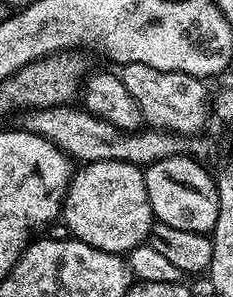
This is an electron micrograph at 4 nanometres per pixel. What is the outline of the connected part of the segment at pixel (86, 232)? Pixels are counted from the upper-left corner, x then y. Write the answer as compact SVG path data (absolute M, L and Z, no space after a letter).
M123 161L86 163L80 169L74 170L73 178L65 188L63 220L70 227L72 238L83 241L95 249L103 249L112 255L124 256L131 249L142 246L148 240L149 230L155 222L151 201L147 201L144 170L136 163Z

